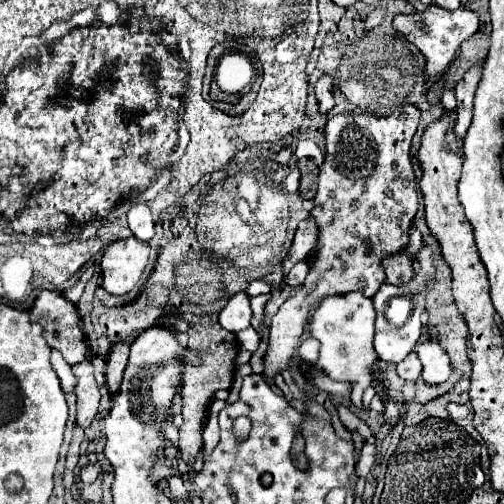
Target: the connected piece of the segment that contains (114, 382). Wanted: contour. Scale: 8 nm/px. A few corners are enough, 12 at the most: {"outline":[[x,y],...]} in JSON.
{"outline":[[117,341],[107,357],[107,387],[121,385],[129,343]]}

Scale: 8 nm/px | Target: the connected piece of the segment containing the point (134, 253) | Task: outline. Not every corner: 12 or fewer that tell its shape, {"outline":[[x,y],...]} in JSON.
{"outline":[[137,237],[107,245],[101,257],[103,289],[135,289],[149,257]]}

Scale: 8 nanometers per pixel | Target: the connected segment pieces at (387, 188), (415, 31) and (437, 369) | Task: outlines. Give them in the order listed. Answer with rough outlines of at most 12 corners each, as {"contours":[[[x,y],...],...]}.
{"contours":[[[419,109],[327,121],[317,255],[271,319],[263,377],[313,301],[373,297],[417,213]],[[431,5],[393,25],[425,55],[427,77],[457,57],[479,13]],[[433,337],[419,341],[415,351],[423,363],[423,381],[443,383],[451,361]]]}

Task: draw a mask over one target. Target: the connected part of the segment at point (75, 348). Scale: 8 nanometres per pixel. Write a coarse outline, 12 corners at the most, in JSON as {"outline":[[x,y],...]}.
{"outline":[[57,291],[29,309],[49,347],[69,365],[87,357],[81,319]]}

